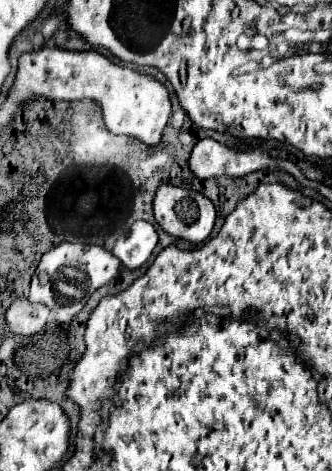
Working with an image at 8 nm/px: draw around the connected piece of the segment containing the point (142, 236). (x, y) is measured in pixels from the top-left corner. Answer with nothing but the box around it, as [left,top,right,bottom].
[113,220,157,270]

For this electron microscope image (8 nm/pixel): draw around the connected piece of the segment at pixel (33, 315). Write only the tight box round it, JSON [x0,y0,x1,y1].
[7,296,49,334]

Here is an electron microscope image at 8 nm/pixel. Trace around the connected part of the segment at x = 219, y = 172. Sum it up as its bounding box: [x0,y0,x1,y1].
[189,138,275,180]

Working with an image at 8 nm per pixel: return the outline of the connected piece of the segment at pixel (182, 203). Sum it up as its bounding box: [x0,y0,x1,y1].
[153,182,217,244]

